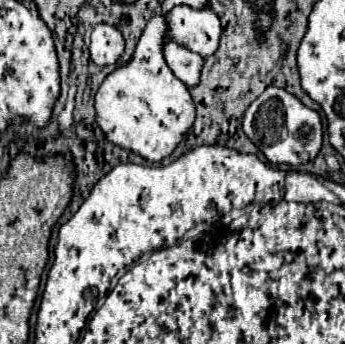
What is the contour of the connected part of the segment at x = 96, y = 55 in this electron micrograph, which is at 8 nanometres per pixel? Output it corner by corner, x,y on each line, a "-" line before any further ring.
97,25
91,33
89,53
97,65
115,65
123,55
123,35
111,25

